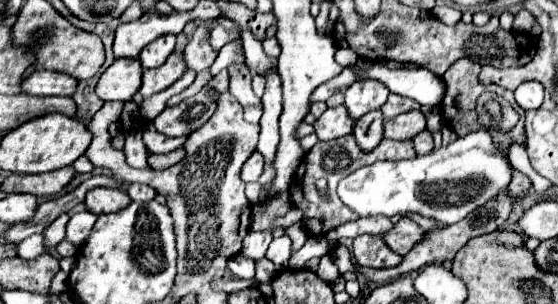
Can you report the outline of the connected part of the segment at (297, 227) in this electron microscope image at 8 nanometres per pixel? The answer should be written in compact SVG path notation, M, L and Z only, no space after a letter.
M302 222L292 224L292 226L286 230L286 234L292 238L292 248L294 248L294 252L296 252L296 250L306 242L306 230L304 230Z

